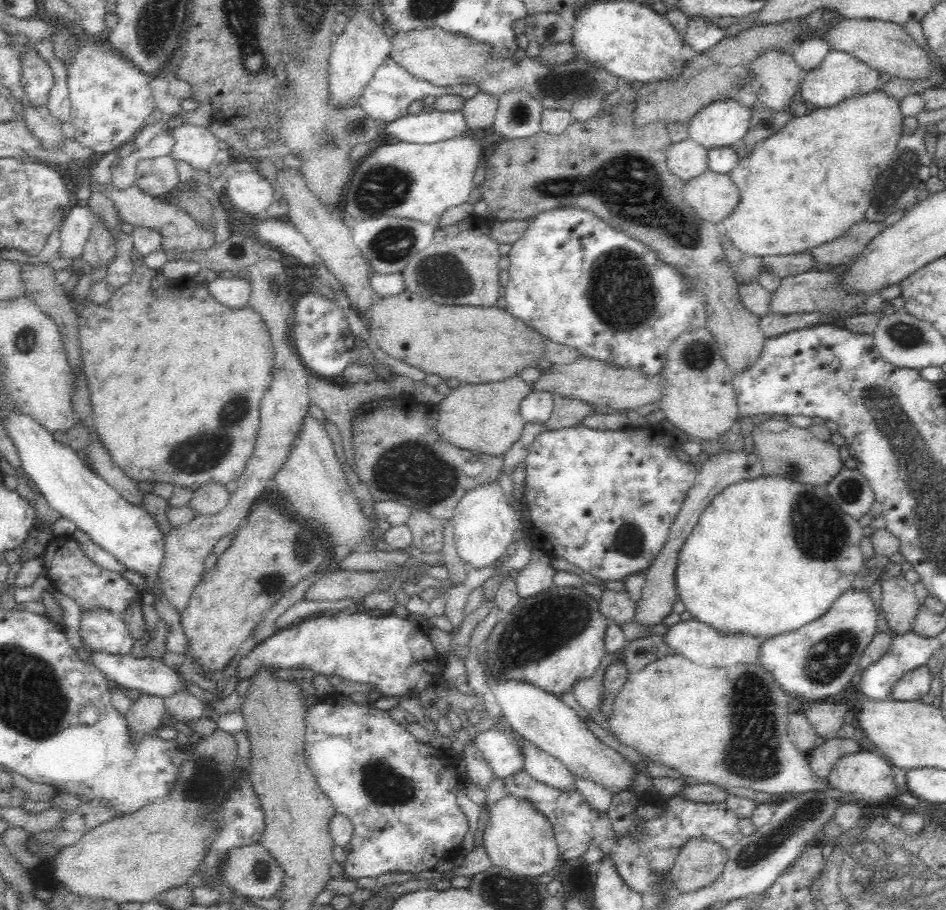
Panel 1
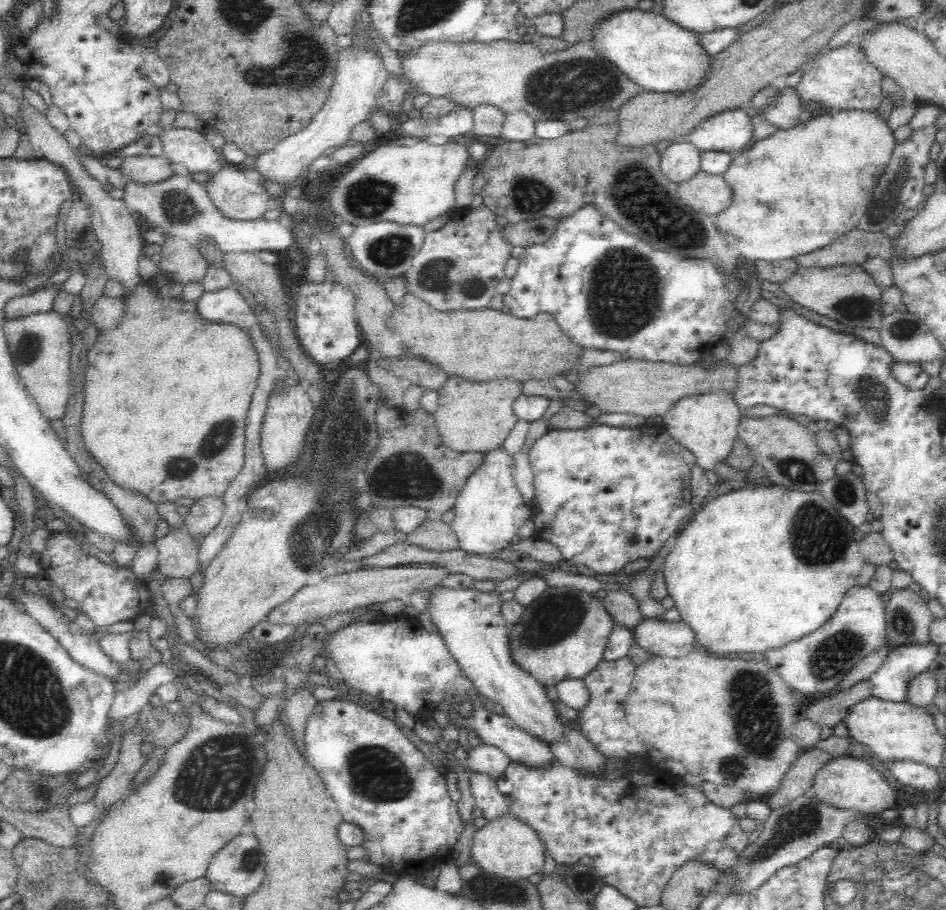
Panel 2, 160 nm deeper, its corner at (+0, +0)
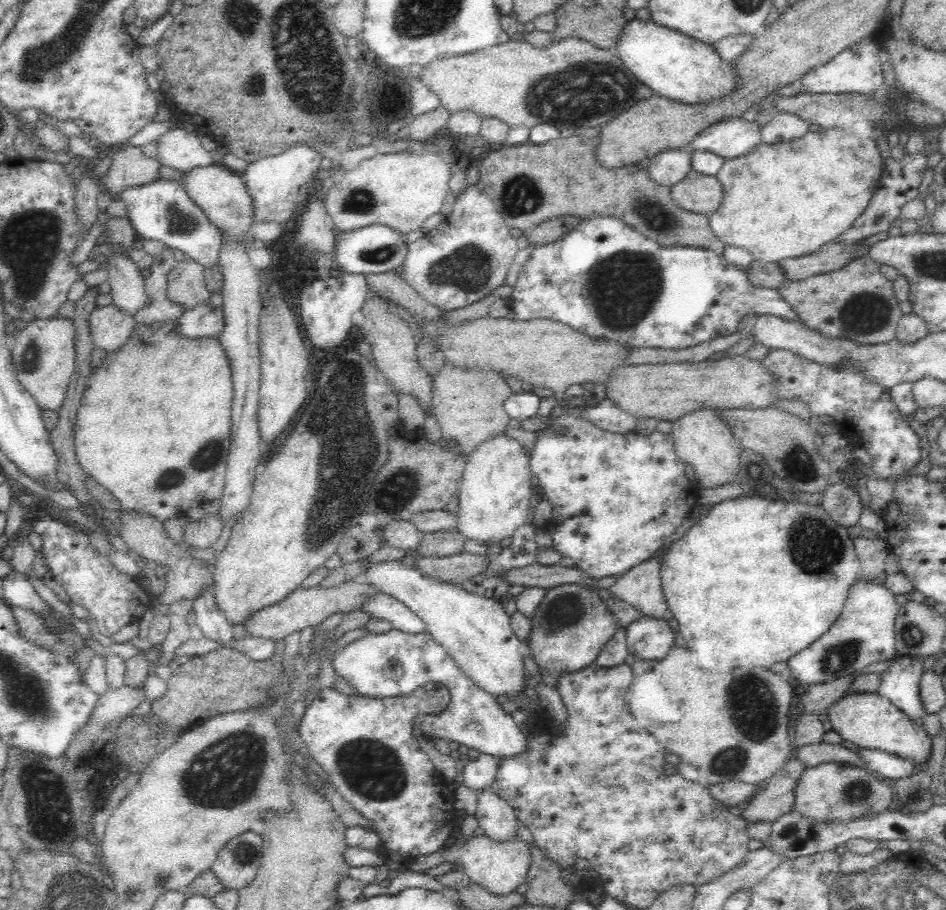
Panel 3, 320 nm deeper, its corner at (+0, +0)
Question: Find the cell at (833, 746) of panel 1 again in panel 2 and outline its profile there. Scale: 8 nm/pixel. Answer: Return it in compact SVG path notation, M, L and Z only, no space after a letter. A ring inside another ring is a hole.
M809 748L802 751L799 757L790 764L786 774L782 776L778 784L779 790L760 799L770 807L770 810L788 806L792 800L809 794L814 774L832 759L832 755L820 749Z

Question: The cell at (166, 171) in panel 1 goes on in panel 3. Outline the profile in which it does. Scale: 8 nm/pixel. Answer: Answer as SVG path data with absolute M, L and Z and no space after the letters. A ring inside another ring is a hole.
M123 146L111 155L108 173L102 178L102 191L120 199L128 188L138 188L159 178L160 161L144 155L141 147Z

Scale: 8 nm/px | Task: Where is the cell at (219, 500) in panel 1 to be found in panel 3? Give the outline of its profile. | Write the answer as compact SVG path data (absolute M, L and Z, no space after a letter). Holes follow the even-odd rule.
M213 513L186 525L182 541L196 548L210 548L218 540L223 528L222 519Z

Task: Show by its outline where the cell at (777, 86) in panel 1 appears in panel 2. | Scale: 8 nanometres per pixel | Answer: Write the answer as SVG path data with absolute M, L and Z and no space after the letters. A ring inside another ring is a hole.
M785 87L775 101L762 109L764 118L776 131L794 128L800 123L802 100L794 87Z

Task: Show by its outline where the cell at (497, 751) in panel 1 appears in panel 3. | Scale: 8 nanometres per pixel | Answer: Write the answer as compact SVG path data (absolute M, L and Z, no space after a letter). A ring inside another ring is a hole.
M480 754L476 760L468 760L464 765L462 773L462 784L476 793L492 787L498 770L498 757Z

